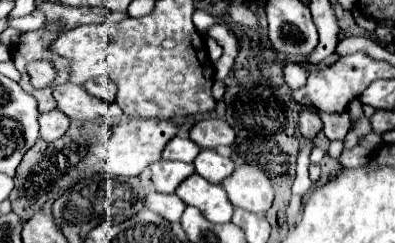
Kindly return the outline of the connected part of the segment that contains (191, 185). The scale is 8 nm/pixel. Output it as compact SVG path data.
M192 174L178 188L176 194L188 206L198 208L210 222L230 222L234 206L220 184L206 182L200 174Z

